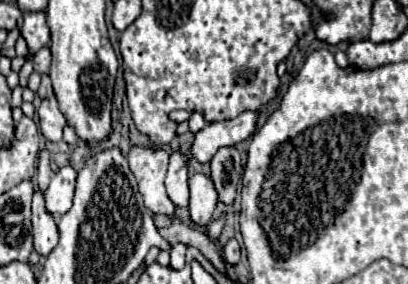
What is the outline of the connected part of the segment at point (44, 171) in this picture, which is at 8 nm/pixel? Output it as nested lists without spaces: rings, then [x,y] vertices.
[[[43,149],[43,151],[39,153],[39,171],[37,171],[37,185],[43,187],[43,191],[45,191],[45,187],[49,185],[51,175],[53,175],[51,165],[49,165],[49,159],[51,159],[51,157],[49,157],[49,151]]]

